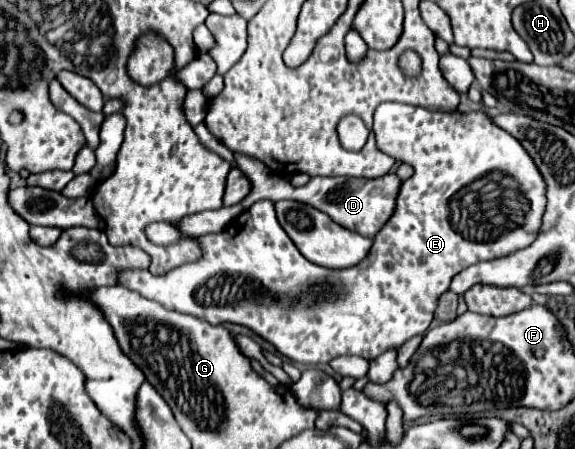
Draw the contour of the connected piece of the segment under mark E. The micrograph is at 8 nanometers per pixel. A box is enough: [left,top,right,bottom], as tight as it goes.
[117,103,547,365]

